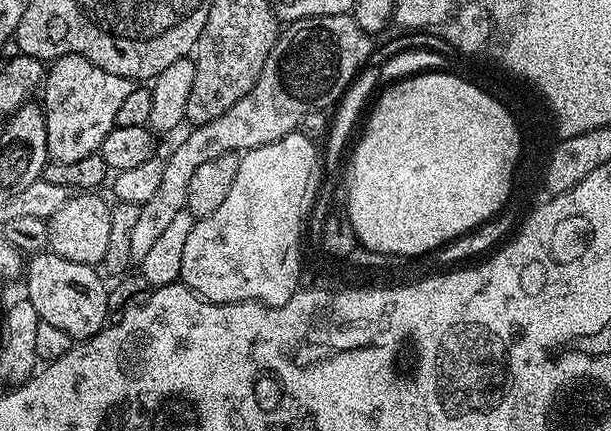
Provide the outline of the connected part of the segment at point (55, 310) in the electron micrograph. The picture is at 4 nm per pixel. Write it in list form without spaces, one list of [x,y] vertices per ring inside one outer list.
[[[38,251],[26,260],[26,275],[23,277],[24,284],[28,287],[26,299],[34,306],[43,323],[58,326],[58,330],[66,330],[73,341],[83,342],[105,327],[109,319],[107,316],[110,315],[109,289],[104,288],[96,271],[91,264],[70,262],[70,258],[62,258],[57,252]]]

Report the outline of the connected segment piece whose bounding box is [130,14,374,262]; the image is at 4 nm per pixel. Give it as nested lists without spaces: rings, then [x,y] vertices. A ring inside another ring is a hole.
[[[351,15],[307,16],[301,20],[291,21],[287,27],[288,29],[285,32],[283,29],[272,43],[272,49],[268,51],[268,57],[264,59],[264,65],[254,86],[244,96],[238,98],[221,116],[207,120],[205,124],[195,125],[191,129],[193,132],[169,154],[168,160],[163,161],[162,182],[158,182],[158,188],[154,190],[154,194],[148,201],[140,205],[138,222],[134,222],[134,231],[130,233],[130,254],[133,261],[141,260],[146,250],[154,246],[154,241],[162,234],[162,230],[170,226],[170,221],[179,212],[185,211],[190,177],[202,162],[227,154],[243,154],[250,148],[269,144],[286,134],[297,131],[301,118],[307,112],[331,109],[352,85],[361,69],[373,59],[371,58],[373,37],[361,30],[352,21]]]

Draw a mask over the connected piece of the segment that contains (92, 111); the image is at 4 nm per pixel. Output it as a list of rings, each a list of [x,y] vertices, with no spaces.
[[[73,52],[51,61],[42,85],[49,157],[62,164],[79,164],[99,153],[106,134],[117,127],[124,101],[130,96],[128,88],[130,82],[125,76],[110,74]]]

